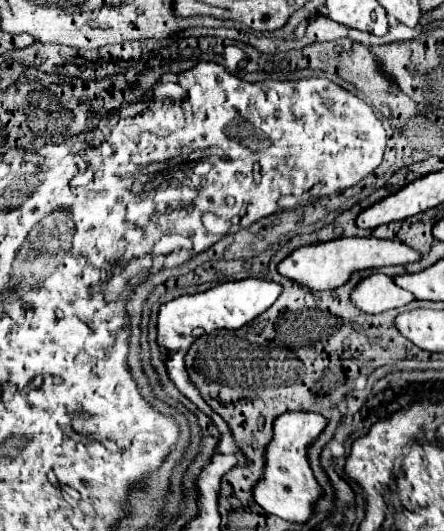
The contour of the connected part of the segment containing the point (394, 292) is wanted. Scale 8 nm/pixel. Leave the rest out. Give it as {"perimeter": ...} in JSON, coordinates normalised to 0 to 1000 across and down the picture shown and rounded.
{"perimeter":[[[836,516],[804,531],[786,557],[791,573],[822,591],[858,591],[881,580],[903,580],[930,565],[930,554],[890,539],[881,520]]]}

